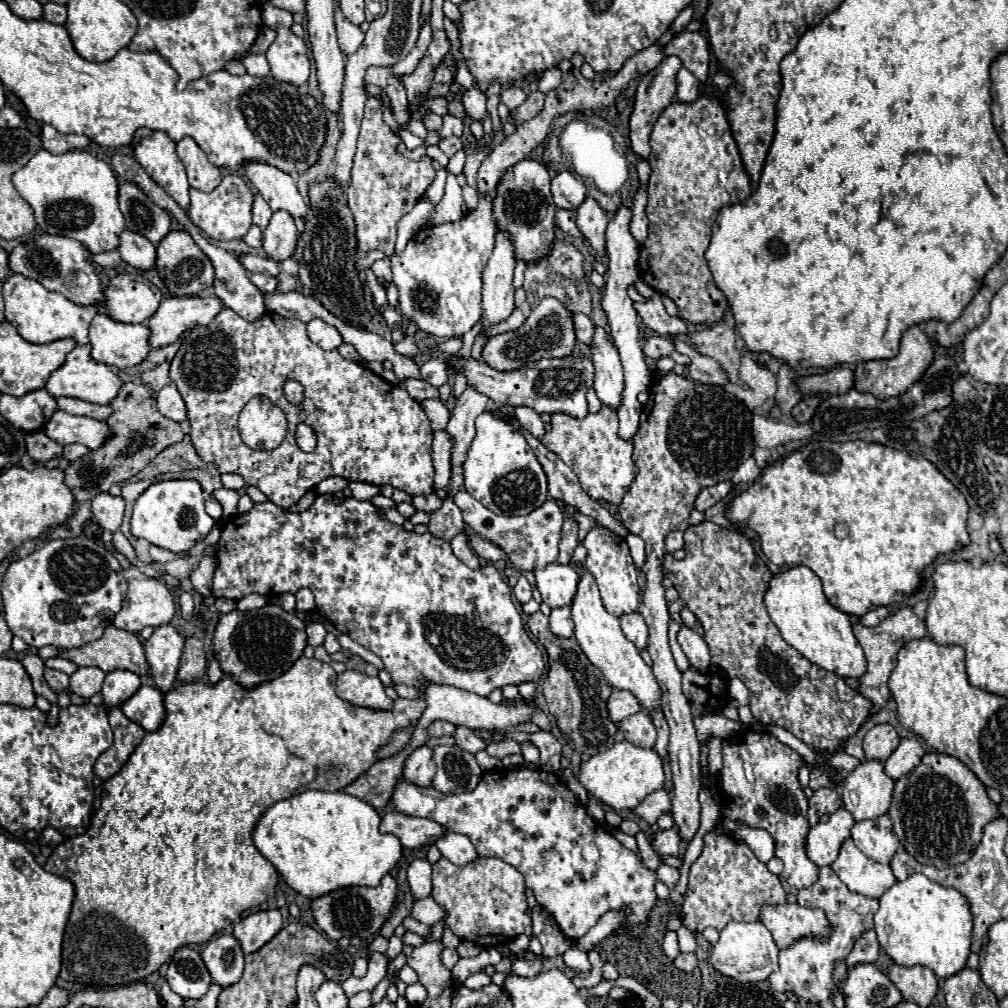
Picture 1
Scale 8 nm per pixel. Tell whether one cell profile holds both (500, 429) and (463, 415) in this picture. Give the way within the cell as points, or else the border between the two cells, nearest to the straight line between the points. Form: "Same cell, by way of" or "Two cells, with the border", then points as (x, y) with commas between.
Two cells, with the border (463, 487), (464, 477), (461, 475), (461, 463), (464, 463), (468, 448), (472, 445), (475, 438), (476, 418), (487, 409), (490, 409)

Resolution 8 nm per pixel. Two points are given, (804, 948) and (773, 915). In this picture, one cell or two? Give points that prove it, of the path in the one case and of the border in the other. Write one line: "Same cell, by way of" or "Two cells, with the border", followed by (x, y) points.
Two cells, with the border (779, 949), (788, 948), (797, 939), (803, 937), (815, 936), (823, 940), (829, 934), (829, 922), (823, 910), (800, 906), (797, 903)

